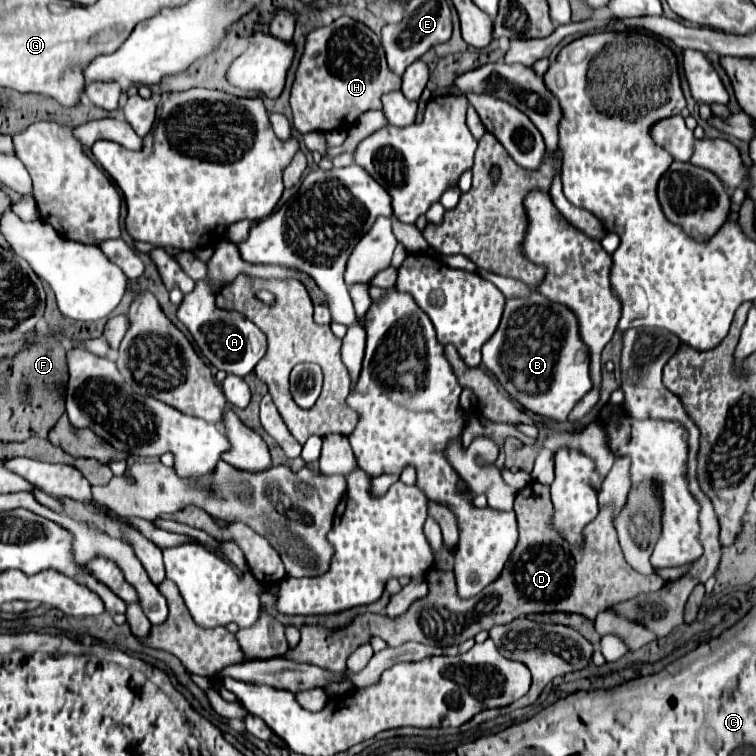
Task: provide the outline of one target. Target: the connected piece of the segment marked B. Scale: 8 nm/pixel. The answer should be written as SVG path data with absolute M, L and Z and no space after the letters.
M537 291L523 299L507 299L497 333L483 345L483 365L527 411L551 421L565 421L575 403L591 389L589 349L579 339L575 315L561 303L553 303Z

